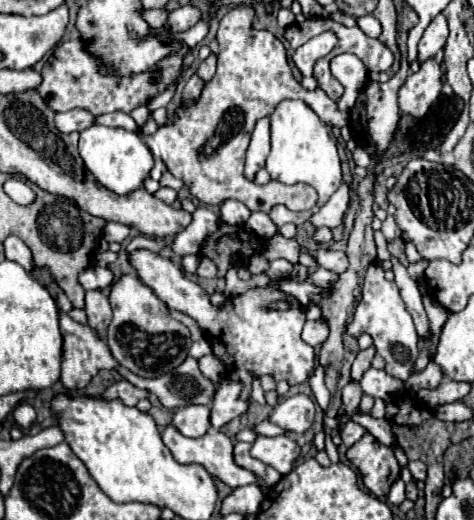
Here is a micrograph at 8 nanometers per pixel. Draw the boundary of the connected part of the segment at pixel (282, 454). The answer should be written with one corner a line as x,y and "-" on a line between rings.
282,434
282,436
258,436
256,442
252,444
250,454
258,458
260,462
276,468
282,476
286,476
292,470
292,462
300,454
300,446
294,438

